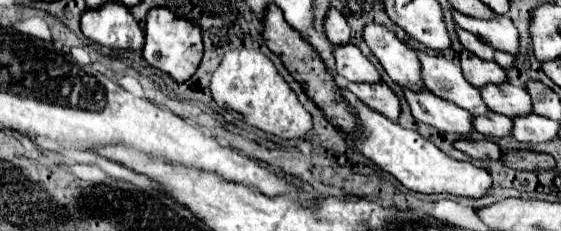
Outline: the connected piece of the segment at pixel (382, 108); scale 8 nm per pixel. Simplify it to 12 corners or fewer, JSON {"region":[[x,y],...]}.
{"region":[[350,83],[348,89],[392,121],[400,99],[384,83]]}

